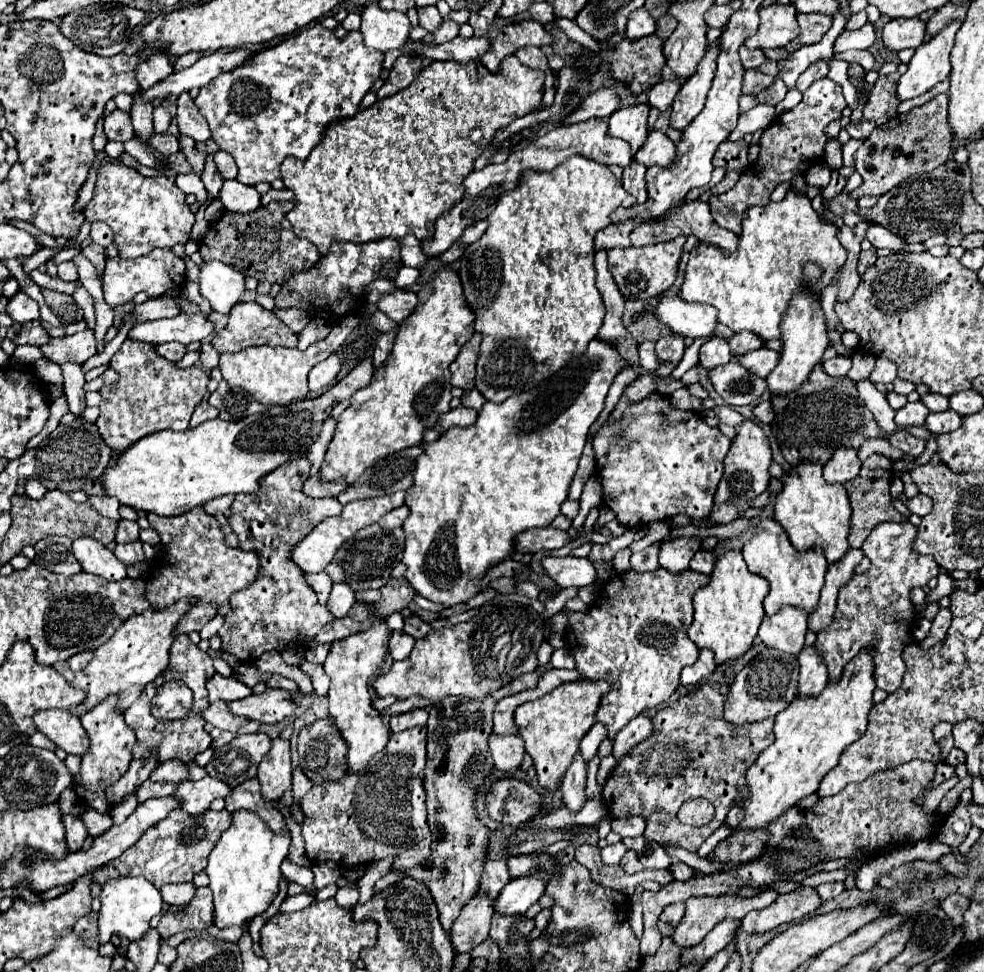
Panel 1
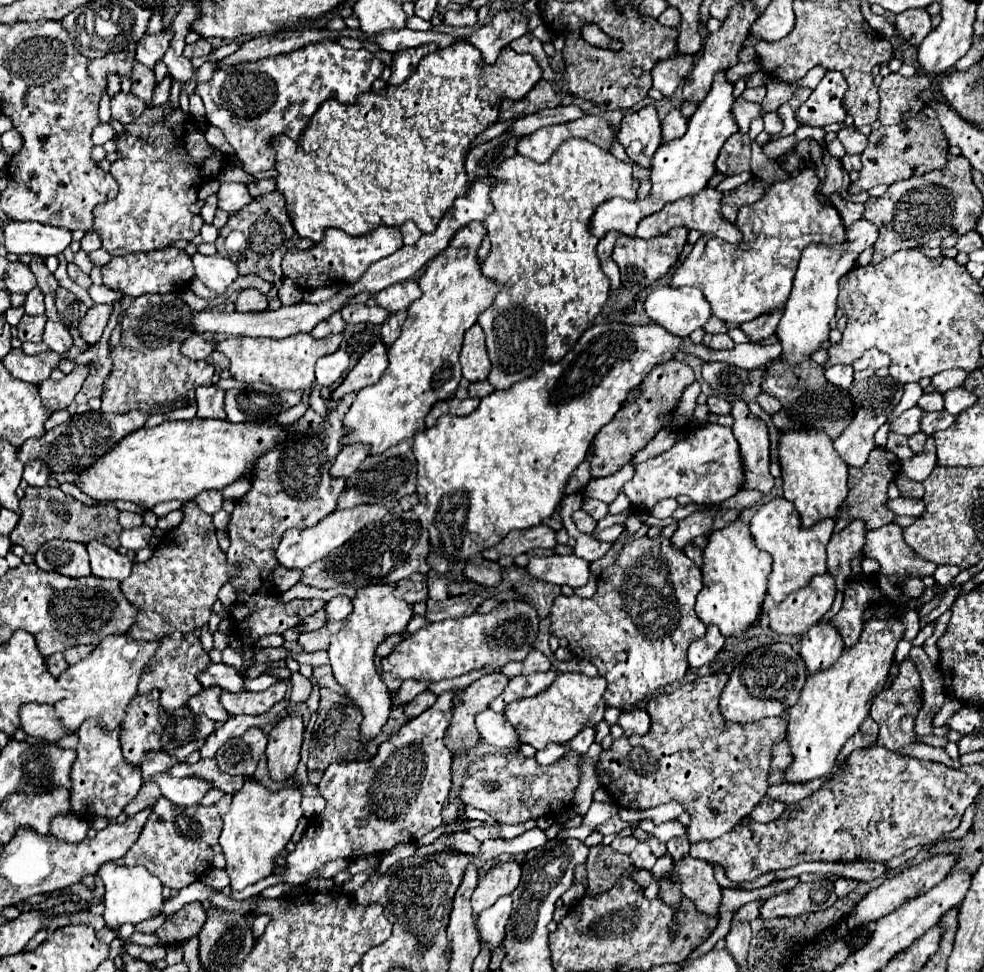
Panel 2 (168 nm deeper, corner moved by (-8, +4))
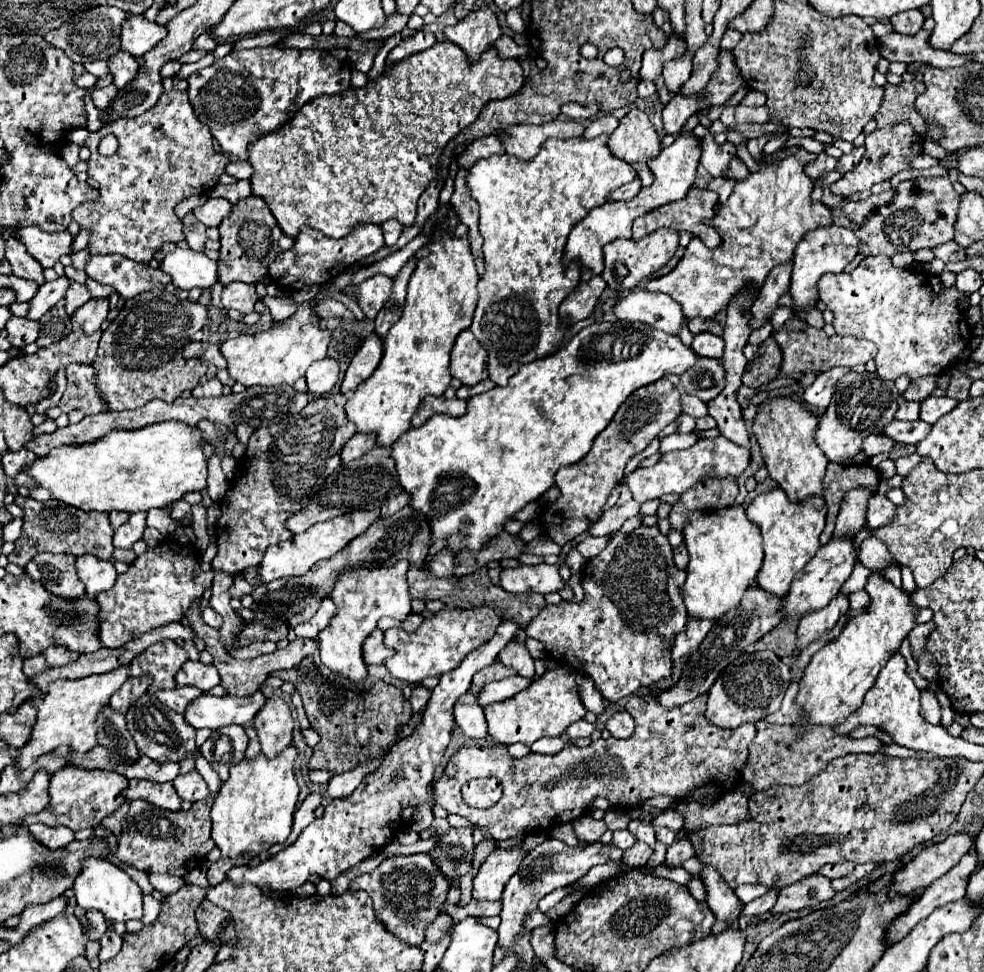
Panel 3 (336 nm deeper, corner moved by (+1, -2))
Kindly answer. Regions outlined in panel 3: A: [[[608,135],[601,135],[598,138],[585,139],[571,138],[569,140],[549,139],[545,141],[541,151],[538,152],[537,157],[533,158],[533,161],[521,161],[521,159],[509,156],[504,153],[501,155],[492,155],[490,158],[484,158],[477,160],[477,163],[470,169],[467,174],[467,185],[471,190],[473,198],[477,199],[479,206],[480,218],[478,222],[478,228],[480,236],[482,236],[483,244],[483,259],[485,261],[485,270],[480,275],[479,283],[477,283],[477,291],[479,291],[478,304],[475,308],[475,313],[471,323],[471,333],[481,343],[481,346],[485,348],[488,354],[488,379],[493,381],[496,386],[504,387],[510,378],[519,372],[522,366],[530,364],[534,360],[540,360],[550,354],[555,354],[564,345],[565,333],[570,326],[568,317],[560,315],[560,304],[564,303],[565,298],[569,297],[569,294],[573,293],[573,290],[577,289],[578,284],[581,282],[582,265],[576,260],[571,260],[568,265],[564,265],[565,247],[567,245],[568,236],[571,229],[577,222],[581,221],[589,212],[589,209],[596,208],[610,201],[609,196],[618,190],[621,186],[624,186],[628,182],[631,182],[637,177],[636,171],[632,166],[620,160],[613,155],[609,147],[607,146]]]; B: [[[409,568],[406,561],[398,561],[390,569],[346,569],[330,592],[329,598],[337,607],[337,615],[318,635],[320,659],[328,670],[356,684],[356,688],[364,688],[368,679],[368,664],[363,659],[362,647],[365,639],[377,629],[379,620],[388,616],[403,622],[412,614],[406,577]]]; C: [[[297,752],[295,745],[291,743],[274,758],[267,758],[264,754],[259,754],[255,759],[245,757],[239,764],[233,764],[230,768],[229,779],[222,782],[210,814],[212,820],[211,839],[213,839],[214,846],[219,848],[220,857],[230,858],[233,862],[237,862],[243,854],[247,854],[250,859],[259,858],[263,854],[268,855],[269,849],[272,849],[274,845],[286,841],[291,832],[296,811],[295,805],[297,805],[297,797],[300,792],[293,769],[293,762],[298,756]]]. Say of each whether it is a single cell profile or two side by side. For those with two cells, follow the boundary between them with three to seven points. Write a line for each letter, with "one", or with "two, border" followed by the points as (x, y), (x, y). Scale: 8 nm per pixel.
A: one
B: one
C: one

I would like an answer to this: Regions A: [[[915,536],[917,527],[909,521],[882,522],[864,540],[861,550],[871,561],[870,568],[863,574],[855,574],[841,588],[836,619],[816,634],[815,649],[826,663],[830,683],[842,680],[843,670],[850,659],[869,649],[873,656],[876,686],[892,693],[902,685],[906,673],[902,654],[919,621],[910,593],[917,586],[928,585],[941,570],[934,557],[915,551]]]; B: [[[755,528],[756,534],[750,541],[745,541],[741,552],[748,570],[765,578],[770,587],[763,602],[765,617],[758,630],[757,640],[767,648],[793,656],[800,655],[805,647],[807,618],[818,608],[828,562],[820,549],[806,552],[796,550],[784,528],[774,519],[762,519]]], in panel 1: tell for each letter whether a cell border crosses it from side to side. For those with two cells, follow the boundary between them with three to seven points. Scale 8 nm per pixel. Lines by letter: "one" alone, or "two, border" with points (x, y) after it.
A: one
B: two, border (808, 614), (801, 607), (786, 605), (772, 615), (765, 616)

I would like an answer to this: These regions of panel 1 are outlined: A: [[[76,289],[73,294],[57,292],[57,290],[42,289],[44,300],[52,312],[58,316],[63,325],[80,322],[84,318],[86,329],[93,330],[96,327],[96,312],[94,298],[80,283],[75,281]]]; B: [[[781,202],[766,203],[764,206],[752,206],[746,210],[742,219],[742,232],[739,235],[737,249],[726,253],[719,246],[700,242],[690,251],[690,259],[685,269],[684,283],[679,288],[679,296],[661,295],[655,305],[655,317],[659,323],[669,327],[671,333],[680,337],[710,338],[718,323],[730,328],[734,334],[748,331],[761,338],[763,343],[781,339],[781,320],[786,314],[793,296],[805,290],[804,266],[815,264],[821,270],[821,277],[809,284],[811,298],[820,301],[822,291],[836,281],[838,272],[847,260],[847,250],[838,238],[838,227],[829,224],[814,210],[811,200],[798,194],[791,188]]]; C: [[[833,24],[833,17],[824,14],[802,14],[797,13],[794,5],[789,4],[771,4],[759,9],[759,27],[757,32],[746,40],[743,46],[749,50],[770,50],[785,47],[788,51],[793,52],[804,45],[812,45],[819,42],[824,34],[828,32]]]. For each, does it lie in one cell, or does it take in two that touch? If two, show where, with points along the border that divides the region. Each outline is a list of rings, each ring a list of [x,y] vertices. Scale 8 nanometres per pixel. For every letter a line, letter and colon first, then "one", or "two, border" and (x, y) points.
A: two, border (71, 294), (71, 297), (81, 307), (83, 317)
B: two, border (678, 296), (686, 301), (712, 305), (717, 311), (717, 320), (719, 322)
C: two, border (797, 13), (795, 18), (799, 32), (785, 47)

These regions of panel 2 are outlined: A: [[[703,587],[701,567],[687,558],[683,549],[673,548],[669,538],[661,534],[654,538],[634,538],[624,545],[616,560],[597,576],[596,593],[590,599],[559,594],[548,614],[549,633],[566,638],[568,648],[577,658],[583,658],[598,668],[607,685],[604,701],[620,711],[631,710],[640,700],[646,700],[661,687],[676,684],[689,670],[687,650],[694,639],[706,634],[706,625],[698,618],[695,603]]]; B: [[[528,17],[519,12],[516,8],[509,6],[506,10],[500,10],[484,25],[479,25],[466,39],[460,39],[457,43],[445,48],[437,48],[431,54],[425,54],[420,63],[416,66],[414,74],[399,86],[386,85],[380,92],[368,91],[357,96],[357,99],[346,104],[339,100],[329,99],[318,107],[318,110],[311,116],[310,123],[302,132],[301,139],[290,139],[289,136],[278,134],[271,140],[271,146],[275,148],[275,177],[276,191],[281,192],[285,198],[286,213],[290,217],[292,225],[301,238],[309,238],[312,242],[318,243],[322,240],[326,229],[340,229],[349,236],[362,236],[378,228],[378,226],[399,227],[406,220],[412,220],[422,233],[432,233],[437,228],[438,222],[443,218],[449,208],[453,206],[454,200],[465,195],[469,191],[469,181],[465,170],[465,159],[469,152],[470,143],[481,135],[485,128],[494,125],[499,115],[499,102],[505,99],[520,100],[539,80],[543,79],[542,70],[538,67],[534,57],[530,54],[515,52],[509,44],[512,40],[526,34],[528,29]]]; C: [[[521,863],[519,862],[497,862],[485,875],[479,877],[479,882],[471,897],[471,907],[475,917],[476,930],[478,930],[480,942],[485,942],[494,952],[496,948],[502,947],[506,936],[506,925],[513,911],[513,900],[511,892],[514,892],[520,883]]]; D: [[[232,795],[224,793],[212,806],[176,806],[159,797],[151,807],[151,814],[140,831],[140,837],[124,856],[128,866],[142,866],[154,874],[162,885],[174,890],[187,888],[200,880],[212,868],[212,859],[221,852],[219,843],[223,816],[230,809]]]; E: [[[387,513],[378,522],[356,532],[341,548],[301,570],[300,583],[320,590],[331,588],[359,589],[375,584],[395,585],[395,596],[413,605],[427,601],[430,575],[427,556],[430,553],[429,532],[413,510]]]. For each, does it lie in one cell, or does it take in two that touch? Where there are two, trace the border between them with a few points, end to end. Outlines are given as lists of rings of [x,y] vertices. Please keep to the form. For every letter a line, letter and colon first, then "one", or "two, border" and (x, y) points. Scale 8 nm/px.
A: one
B: two, border (465, 40), (489, 64), (508, 45)
C: two, border (510, 895), (502, 895), (475, 917)
D: one
E: two, border (429, 574), (414, 571), (394, 584)

